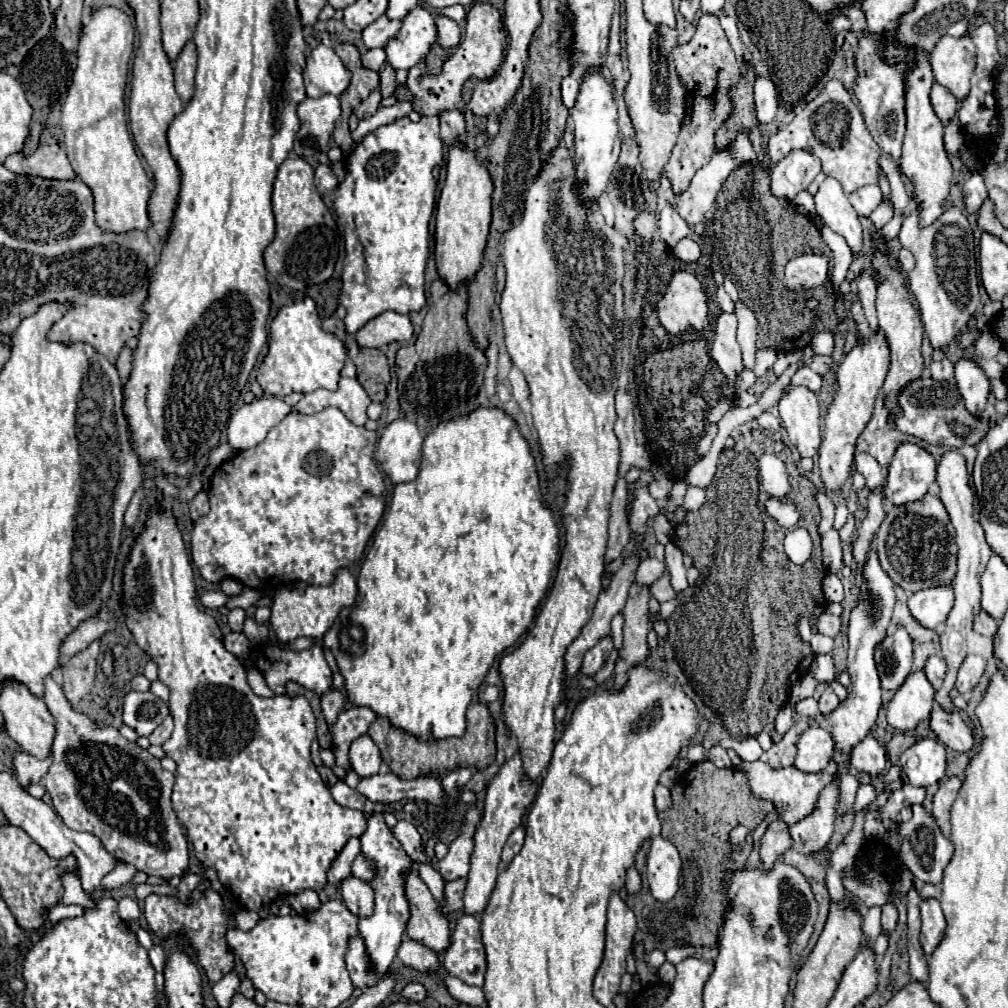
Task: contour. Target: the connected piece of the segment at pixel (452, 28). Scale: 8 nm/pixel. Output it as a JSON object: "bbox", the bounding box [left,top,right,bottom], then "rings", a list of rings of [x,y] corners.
{"bbox":[436,15,462,49],"rings":[[[438,15],[438,17],[436,17],[436,25],[438,25],[438,35],[440,35],[438,43],[440,43],[442,47],[446,47],[446,49],[454,49],[454,47],[458,47],[458,43],[460,43],[460,35],[462,35],[458,23],[452,21],[450,17]]]}

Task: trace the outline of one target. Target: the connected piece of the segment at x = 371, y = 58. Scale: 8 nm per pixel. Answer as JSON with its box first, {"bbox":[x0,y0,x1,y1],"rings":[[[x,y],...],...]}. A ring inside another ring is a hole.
{"bbox":[362,49,386,71],"rings":[[[370,49],[366,55],[362,55],[362,65],[372,69],[372,71],[378,71],[384,61],[386,61],[386,51],[384,49]]]}

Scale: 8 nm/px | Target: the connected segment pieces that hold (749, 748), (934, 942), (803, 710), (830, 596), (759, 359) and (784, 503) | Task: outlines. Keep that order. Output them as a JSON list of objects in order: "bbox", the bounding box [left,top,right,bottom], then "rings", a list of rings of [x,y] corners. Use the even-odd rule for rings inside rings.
[{"bbox":[732,737,762,761],"rings":[[[754,737],[746,741],[732,741],[732,749],[740,755],[742,761],[758,761],[762,755],[762,747]]]},{"bbox":[920,899,946,957],"rings":[[[924,899],[920,905],[920,915],[922,915],[920,945],[924,949],[924,955],[930,957],[944,937],[946,919],[944,919],[944,913],[942,913],[938,899]]]},{"bbox":[794,697,820,719],"rings":[[[812,697],[802,699],[800,703],[796,703],[794,709],[796,709],[800,715],[806,715],[806,717],[810,717],[810,719],[814,719],[814,717],[820,715],[820,711],[818,711],[818,701],[812,699]]]},{"bbox":[822,573,844,603],"rings":[[[828,573],[828,575],[824,577],[824,581],[822,581],[822,591],[824,591],[824,597],[826,597],[830,603],[842,603],[842,599],[844,599],[842,581],[840,581],[836,575],[832,575],[832,573]]]},{"bbox":[753,349,778,378],"rings":[[[772,349],[758,350],[756,353],[755,366],[753,372],[757,378],[766,375],[769,369],[776,362],[778,352]]]},{"bbox":[764,497,798,525],"rings":[[[768,497],[764,503],[766,511],[770,517],[778,519],[780,525],[792,525],[798,523],[798,511],[796,505],[788,499],[776,499],[776,497]]]}]

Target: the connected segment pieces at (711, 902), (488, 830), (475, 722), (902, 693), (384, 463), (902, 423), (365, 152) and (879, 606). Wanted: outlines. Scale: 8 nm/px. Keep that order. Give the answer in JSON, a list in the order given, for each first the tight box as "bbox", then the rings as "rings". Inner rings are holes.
[{"bbox":[626,759,774,953],"rings":[[[704,759],[704,761],[694,763],[680,777],[680,781],[672,787],[672,807],[668,811],[658,813],[658,817],[662,821],[662,837],[670,839],[674,843],[674,847],[678,849],[680,857],[682,857],[682,877],[684,879],[680,883],[678,895],[670,903],[656,903],[650,893],[630,895],[626,899],[628,907],[632,907],[632,911],[636,913],[638,933],[642,937],[646,953],[652,953],[654,949],[668,951],[668,949],[680,947],[680,945],[712,947],[716,943],[718,931],[720,931],[720,913],[724,909],[724,883],[722,883],[722,875],[724,875],[726,869],[736,869],[742,863],[746,863],[746,859],[748,859],[748,855],[752,851],[752,837],[746,837],[742,849],[738,849],[738,851],[732,849],[730,847],[730,831],[734,827],[738,827],[738,825],[744,825],[746,829],[752,831],[772,811],[774,811],[772,801],[760,799],[760,807],[758,807],[758,797],[752,793],[748,777],[740,769],[734,769],[734,767],[718,769],[712,761]]]},{"bbox":[464,753,540,915],"rings":[[[520,753],[510,757],[504,763],[504,767],[500,769],[500,773],[488,785],[484,817],[482,817],[482,823],[480,823],[476,835],[474,835],[474,853],[470,859],[470,873],[468,873],[466,893],[464,893],[464,913],[478,915],[484,911],[484,907],[490,899],[490,893],[496,885],[502,847],[504,847],[508,835],[522,823],[522,815],[530,807],[530,803],[534,801],[538,787],[540,787],[538,781],[530,781],[530,777],[526,775]]]},{"bbox":[368,701,496,779],"rings":[[[472,701],[466,713],[466,733],[462,737],[448,737],[448,739],[430,739],[430,741],[422,741],[416,735],[394,727],[386,717],[378,717],[370,729],[368,735],[374,739],[374,743],[378,745],[384,763],[392,769],[392,773],[396,773],[402,779],[416,779],[416,777],[424,777],[432,771],[438,771],[440,775],[446,775],[448,771],[452,771],[454,767],[476,767],[476,769],[484,769],[488,767],[494,757],[496,757],[496,725],[494,719],[486,707],[486,703],[482,701]]]},{"bbox":[886,669,934,731],"rings":[[[922,669],[908,675],[886,707],[888,725],[900,731],[914,729],[922,719],[930,717],[934,693],[932,683],[926,679]]]},{"bbox":[375,419,422,485],"rings":[[[396,419],[382,431],[375,460],[394,485],[406,483],[416,479],[420,447],[422,435],[418,425],[408,419]]]},{"bbox":[894,379,994,449],"rings":[[[916,379],[908,383],[898,395],[900,413],[894,417],[894,425],[898,431],[906,435],[914,435],[928,443],[940,443],[950,449],[960,449],[964,445],[978,445],[984,435],[994,425],[990,419],[972,415],[964,407],[964,399],[954,383],[936,383],[932,379]]]},{"bbox":[334,117,442,333],"rings":[[[402,117],[368,133],[346,159],[346,177],[336,191],[334,211],[338,221],[344,223],[346,239],[340,303],[348,311],[344,319],[348,333],[356,333],[366,321],[388,309],[406,315],[410,311],[420,311],[426,305],[424,271],[430,251],[428,223],[436,203],[436,179],[432,169],[436,163],[442,163],[442,157],[438,117],[420,117],[420,121]]]},{"bbox":[830,549,896,773],"rings":[[[868,549],[866,563],[862,567],[862,585],[860,585],[860,597],[856,607],[852,609],[850,615],[850,629],[848,629],[848,639],[850,639],[850,649],[848,649],[848,673],[850,673],[850,687],[848,687],[848,697],[842,701],[836,711],[830,713],[830,723],[832,723],[832,737],[836,743],[836,755],[834,759],[840,763],[838,771],[846,773],[846,761],[848,761],[848,747],[854,747],[870,735],[876,715],[882,707],[882,689],[880,689],[880,679],[874,663],[874,647],[884,639],[886,629],[890,625],[892,617],[892,607],[896,603],[894,597],[894,583],[888,577],[888,573],[880,567],[878,553],[876,549]]]}]

